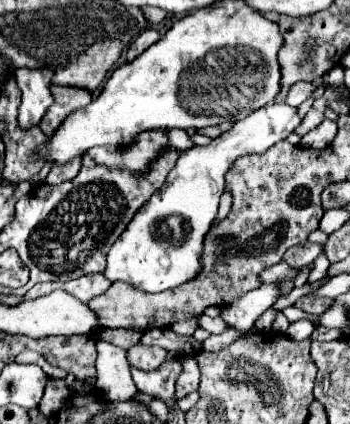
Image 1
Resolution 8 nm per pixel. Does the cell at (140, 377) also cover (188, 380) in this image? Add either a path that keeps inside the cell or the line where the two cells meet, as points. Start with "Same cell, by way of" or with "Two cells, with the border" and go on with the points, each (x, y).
Two cells, with the border (175, 403), (175, 383), (177, 377), (179, 376), (179, 373), (181, 372), (182, 354)

